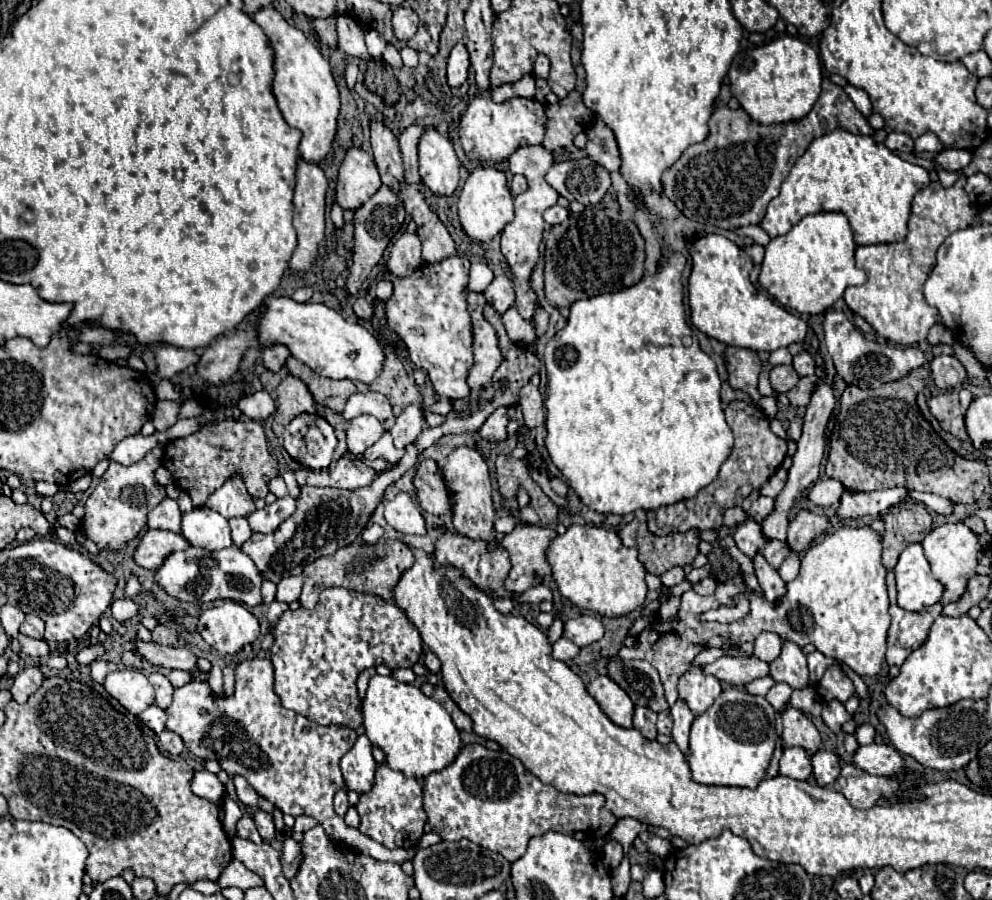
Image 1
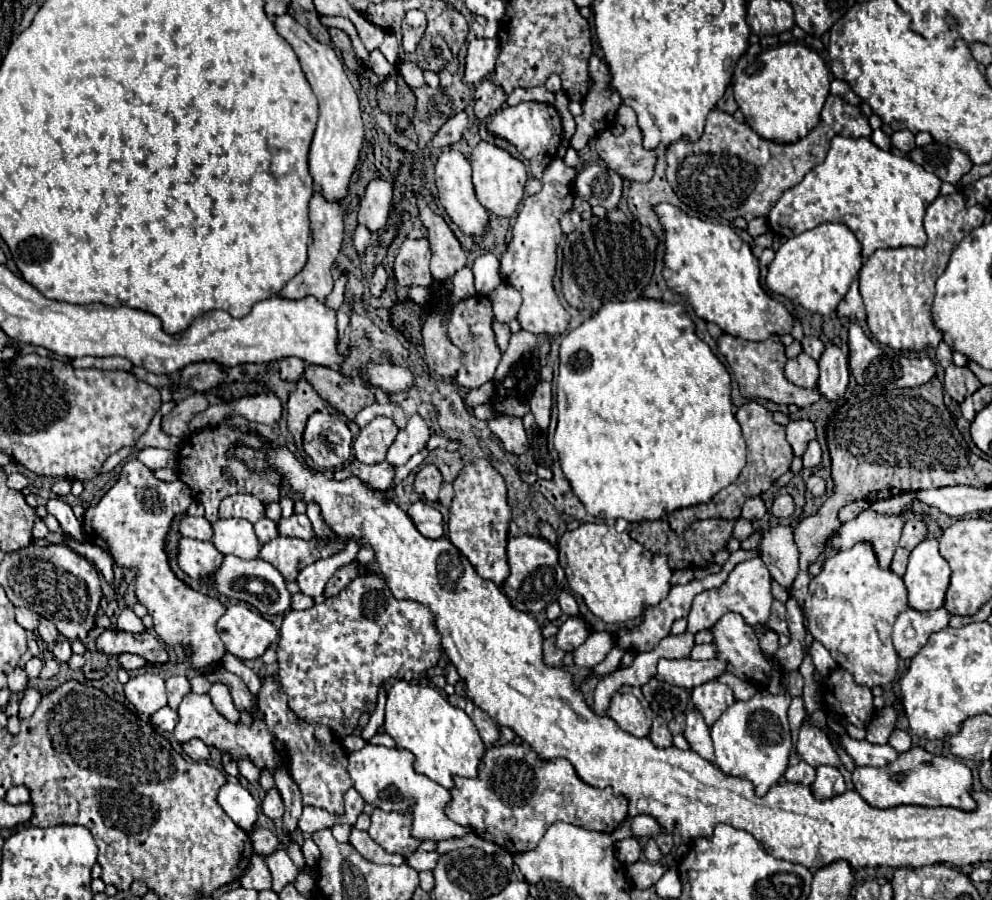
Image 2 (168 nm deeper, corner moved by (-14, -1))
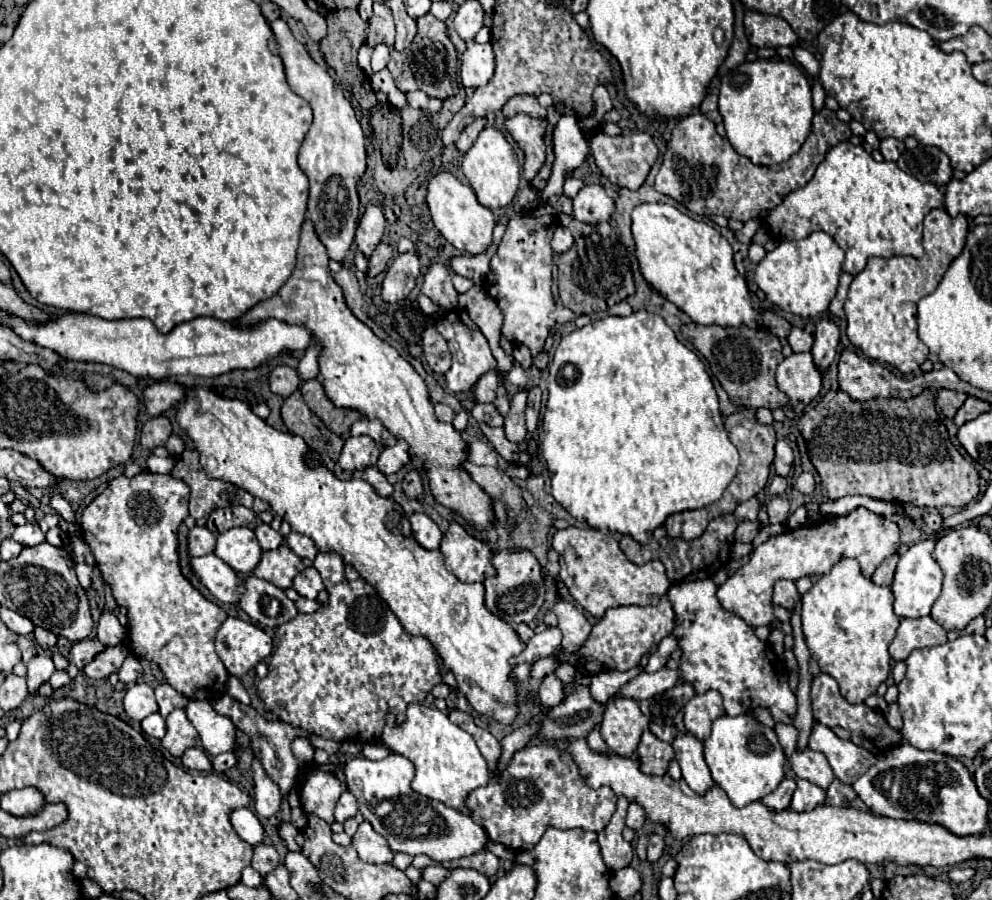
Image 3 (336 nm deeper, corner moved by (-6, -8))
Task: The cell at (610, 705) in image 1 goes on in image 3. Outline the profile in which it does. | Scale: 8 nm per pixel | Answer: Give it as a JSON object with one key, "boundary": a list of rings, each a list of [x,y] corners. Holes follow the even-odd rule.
{"boundary":[[[618,696],[608,702],[600,724],[600,734],[610,752],[634,756],[644,728],[648,728],[648,718],[640,712],[636,700]]]}

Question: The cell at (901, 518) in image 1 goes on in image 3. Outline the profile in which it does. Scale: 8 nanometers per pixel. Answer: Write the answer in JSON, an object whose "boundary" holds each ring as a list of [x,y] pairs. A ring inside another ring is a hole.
{"boundary":[[[898,552],[892,554],[892,556],[888,556],[888,558],[876,568],[876,572],[872,574],[872,582],[874,582],[874,584],[880,584],[880,586],[890,586],[892,580],[894,580],[894,570],[896,570],[898,558],[900,558]]]}

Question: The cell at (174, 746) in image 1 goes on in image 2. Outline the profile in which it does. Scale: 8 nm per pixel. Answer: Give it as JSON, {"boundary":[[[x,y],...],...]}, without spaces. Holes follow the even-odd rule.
{"boundary":[[[190,739],[190,741],[186,741],[186,743],[182,745],[182,749],[184,749],[184,753],[186,753],[188,757],[192,757],[194,761],[210,759],[210,749],[208,749],[208,745],[206,745],[204,741],[200,741],[200,739]]]}

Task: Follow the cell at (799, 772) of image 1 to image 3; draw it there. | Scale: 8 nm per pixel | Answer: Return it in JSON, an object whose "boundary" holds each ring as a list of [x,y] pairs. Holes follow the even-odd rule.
{"boundary":[[[784,778],[774,792],[770,792],[768,796],[762,798],[762,802],[770,810],[784,810],[784,808],[790,806],[790,800],[792,800],[792,792],[794,790],[796,790],[796,778]]]}

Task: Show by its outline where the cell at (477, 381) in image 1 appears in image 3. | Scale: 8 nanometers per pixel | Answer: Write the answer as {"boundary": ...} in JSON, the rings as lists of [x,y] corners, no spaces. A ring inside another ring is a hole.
{"boundary":[[[456,308],[456,310],[450,310],[446,312],[438,324],[436,324],[438,332],[446,338],[448,342],[448,348],[452,352],[452,368],[446,372],[446,386],[452,390],[452,392],[464,392],[464,390],[470,390],[478,380],[480,376],[484,376],[488,370],[494,370],[496,368],[496,360],[490,352],[490,346],[488,346],[488,340],[484,338],[484,334],[476,328],[476,324],[472,324],[468,312]]]}

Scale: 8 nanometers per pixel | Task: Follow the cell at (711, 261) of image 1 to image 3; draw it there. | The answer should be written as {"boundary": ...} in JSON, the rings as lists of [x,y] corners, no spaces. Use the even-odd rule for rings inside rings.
{"boundary":[[[640,204],[632,212],[632,234],[636,240],[636,256],[640,262],[642,276],[646,282],[658,290],[666,300],[676,304],[688,318],[696,324],[716,324],[716,326],[746,326],[746,328],[760,328],[762,316],[752,306],[748,286],[744,276],[734,266],[734,252],[728,240],[714,228],[704,222],[692,220],[690,216],[682,214],[674,206],[668,204]]]}

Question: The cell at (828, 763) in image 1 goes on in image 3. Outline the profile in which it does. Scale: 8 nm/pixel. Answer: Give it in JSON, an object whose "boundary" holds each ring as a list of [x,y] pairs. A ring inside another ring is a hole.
{"boundary":[[[796,778],[796,784],[798,784],[798,788],[796,788],[792,802],[790,802],[792,810],[804,812],[804,810],[812,810],[812,808],[824,804],[826,790],[822,790],[820,786],[816,786],[808,780],[800,780],[800,778]]]}

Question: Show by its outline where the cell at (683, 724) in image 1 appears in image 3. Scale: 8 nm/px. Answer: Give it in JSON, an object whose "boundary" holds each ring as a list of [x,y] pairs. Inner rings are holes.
{"boundary":[[[682,734],[674,738],[672,748],[682,768],[682,778],[696,794],[704,794],[708,788],[714,786],[714,780],[702,756],[702,742],[698,738],[694,738],[692,734]]]}

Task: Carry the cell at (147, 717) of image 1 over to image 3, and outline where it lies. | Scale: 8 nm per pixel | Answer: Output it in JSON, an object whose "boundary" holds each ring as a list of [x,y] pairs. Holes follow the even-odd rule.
{"boundary":[[[156,712],[156,714],[150,714],[148,718],[142,720],[142,730],[152,736],[152,738],[164,738],[166,734],[166,722],[164,718]]]}

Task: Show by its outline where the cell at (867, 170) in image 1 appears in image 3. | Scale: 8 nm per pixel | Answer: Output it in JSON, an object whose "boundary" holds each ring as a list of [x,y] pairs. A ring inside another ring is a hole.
{"boundary":[[[840,142],[824,156],[820,166],[816,168],[814,178],[794,192],[790,192],[780,206],[768,212],[766,224],[772,232],[772,238],[778,242],[784,240],[800,240],[810,236],[816,228],[830,234],[836,244],[846,252],[846,260],[842,264],[844,272],[858,274],[864,270],[866,260],[870,256],[890,258],[890,256],[914,256],[920,258],[924,254],[922,248],[922,220],[924,216],[940,208],[944,204],[944,194],[934,184],[922,184],[914,176],[902,172],[894,162],[876,162],[862,146],[854,146],[850,142]]]}

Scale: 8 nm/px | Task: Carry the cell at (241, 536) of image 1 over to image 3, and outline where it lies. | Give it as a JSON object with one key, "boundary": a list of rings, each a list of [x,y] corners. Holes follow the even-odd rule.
{"boundary":[[[260,524],[256,530],[254,530],[256,538],[258,538],[258,544],[262,550],[274,550],[282,544],[282,536],[278,532],[274,532],[268,524]]]}

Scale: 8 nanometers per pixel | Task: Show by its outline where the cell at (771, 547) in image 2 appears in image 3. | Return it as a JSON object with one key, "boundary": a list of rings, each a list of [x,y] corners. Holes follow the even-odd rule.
{"boundary":[[[778,580],[774,584],[774,604],[792,610],[794,604],[798,602],[798,590],[792,580]]]}

